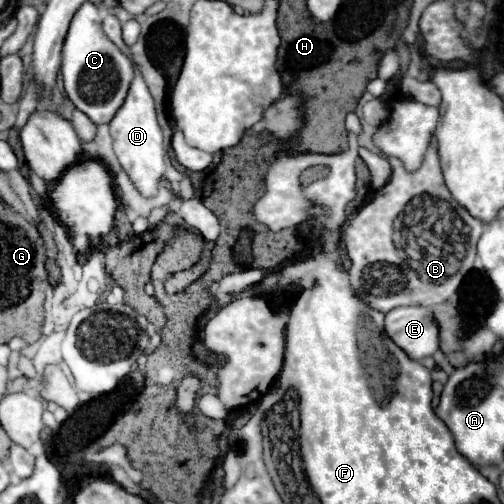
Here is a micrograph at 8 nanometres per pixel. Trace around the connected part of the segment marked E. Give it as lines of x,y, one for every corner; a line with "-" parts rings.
400,306
386,314
386,334
412,358
422,360
440,348
440,326
430,308

